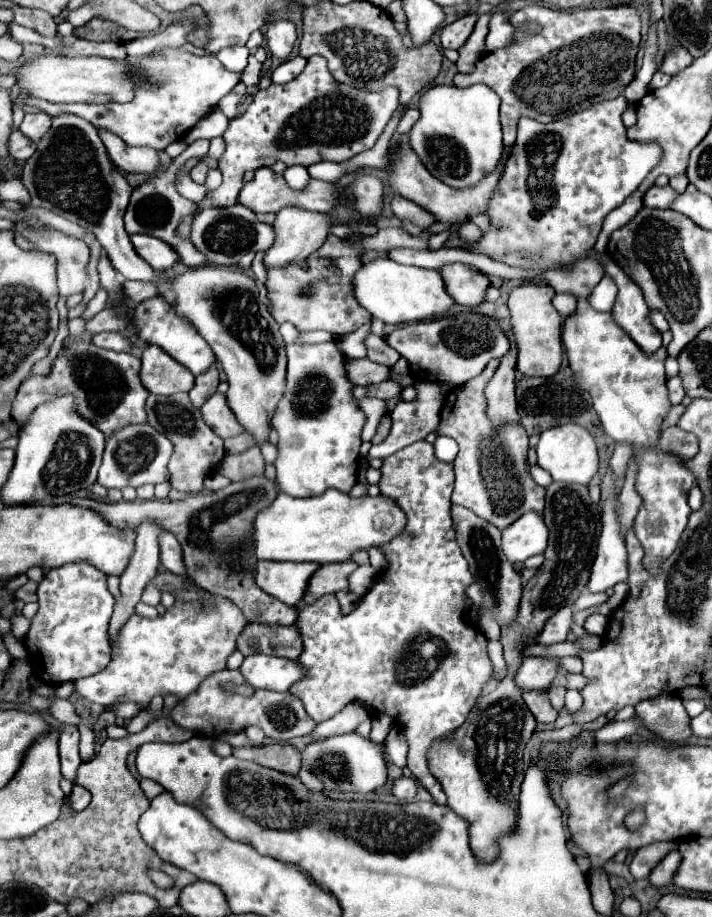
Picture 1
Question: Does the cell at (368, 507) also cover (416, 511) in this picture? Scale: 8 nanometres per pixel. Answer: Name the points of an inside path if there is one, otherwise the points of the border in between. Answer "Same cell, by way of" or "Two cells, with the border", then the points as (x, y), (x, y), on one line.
Two cells, with the border (380, 549), (381, 546), (391, 542), (393, 538), (400, 536), (408, 522), (407, 515), (395, 500), (381, 494)

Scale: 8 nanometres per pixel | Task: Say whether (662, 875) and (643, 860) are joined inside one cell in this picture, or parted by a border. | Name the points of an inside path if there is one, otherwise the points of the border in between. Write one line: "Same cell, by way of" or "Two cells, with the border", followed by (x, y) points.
Two cells, with the border (648, 879), (651, 872), (657, 867), (657, 864), (669, 852), (678, 850)

